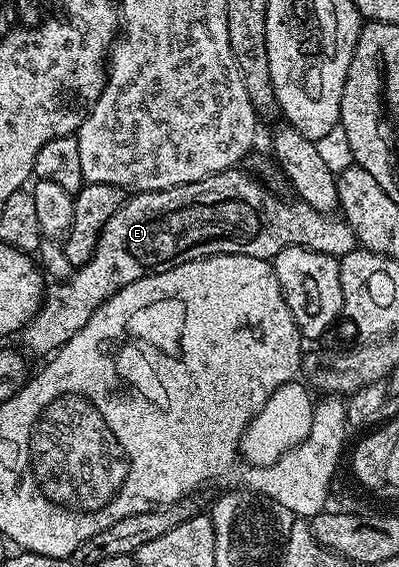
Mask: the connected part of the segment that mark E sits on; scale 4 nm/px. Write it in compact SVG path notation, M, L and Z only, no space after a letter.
M241 169L219 171L216 175L206 177L202 181L178 185L177 187L171 187L165 191L142 191L133 194L131 197L125 198L124 203L118 209L118 213L114 213L114 217L110 217L110 221L106 221L106 225L102 229L100 239L97 241L96 248L90 259L82 264L82 266L75 268L66 281L53 282L51 286L45 290L44 301L40 304L40 312L24 326L23 331L19 332L18 339L24 342L25 348L23 347L23 350L25 352L33 351L36 355L44 355L43 357L51 356L63 343L70 341L70 337L74 337L74 333L78 333L78 329L82 329L82 325L86 325L86 321L90 321L90 317L94 317L96 310L99 309L107 299L114 297L114 293L126 289L126 285L130 285L142 277L169 271L178 265L189 263L195 259L205 259L211 255L245 255L246 257L258 257L259 259L271 261L275 259L278 253L282 253L282 249L286 249L287 247L305 247L311 251L333 255L335 259L340 260L346 253L357 250L358 244L354 229L350 229L350 225L344 218L337 217L335 214L327 211L319 211L305 203L293 201L291 198L289 198L290 200L279 199L279 197L276 196L277 192L272 189L266 189L265 184L261 182L259 178L253 177L247 170L245 170L246 172L240 170Z

